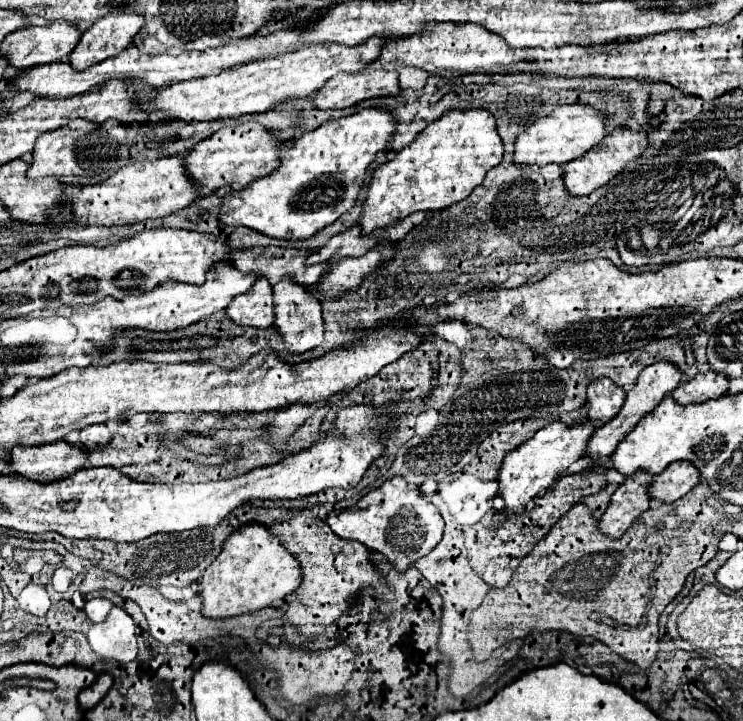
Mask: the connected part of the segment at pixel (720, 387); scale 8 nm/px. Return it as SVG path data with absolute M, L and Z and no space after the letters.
M712 370L704 374L696 374L692 380L682 382L676 390L670 392L670 396L678 404L694 404L694 402L706 402L710 398L720 398L726 394L726 376L716 374Z

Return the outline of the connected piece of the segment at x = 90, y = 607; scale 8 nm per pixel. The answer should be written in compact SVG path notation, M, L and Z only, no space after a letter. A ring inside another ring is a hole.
M94 598L94 600L88 600L86 602L86 606L84 606L84 612L86 612L86 616L94 622L94 624L98 624L98 622L104 622L106 620L106 616L108 616L108 612L112 610L112 602L110 600L106 600L106 598Z

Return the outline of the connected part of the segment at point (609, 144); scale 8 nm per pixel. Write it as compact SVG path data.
M616 128L612 130L606 140L602 140L602 144L596 144L590 152L586 152L586 156L580 156L578 160L572 160L570 164L564 164L564 182L570 194L574 196L582 196L582 194L590 194L596 188L608 184L614 176L618 176L624 166L628 162L638 160L644 150L648 148L648 134L644 130L630 130L630 128Z

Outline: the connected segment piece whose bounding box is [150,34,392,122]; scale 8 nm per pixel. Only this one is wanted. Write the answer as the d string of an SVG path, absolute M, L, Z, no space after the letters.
M392 34L374 36L368 42L362 42L356 46L342 46L342 44L306 46L296 52L280 54L266 60L256 60L256 62L244 64L242 68L226 70L218 76L206 76L202 80L190 80L190 82L176 82L156 92L156 96L150 100L150 108L186 122L220 120L220 118L236 118L240 114L268 112L270 108L290 102L294 98L310 96L312 92L322 88L326 80L330 80L340 72L360 72L370 60L378 56L382 48L382 40L384 38L388 40L390 36Z

